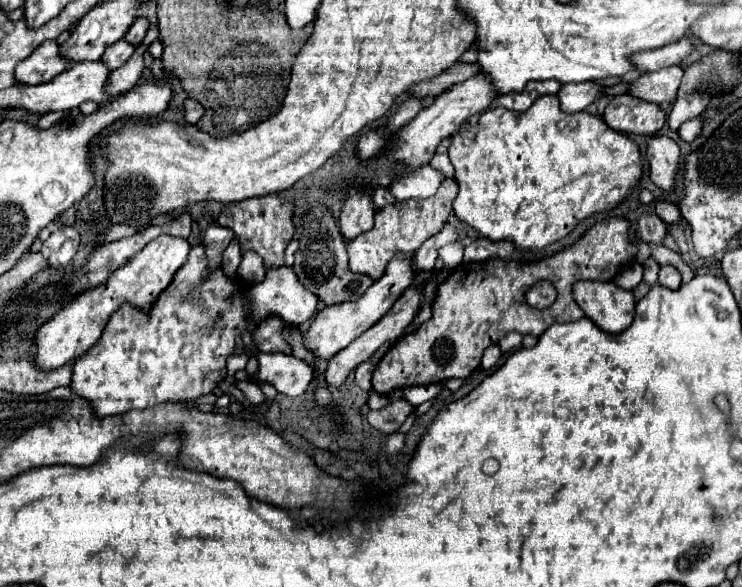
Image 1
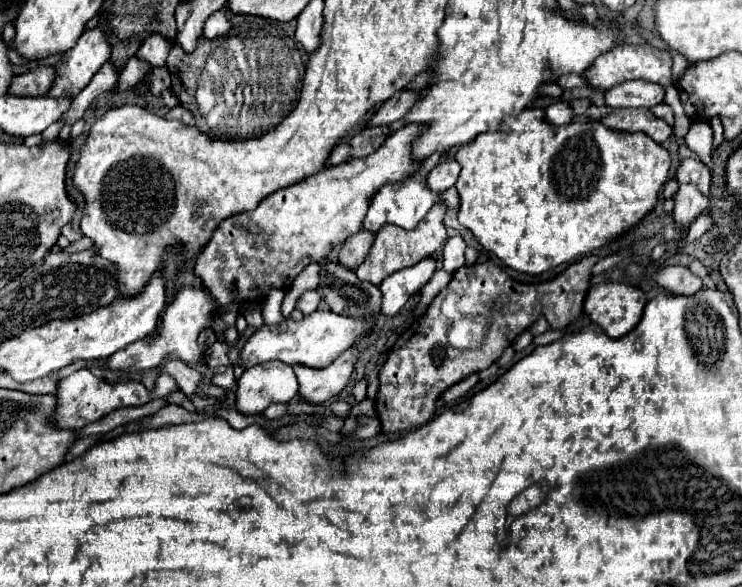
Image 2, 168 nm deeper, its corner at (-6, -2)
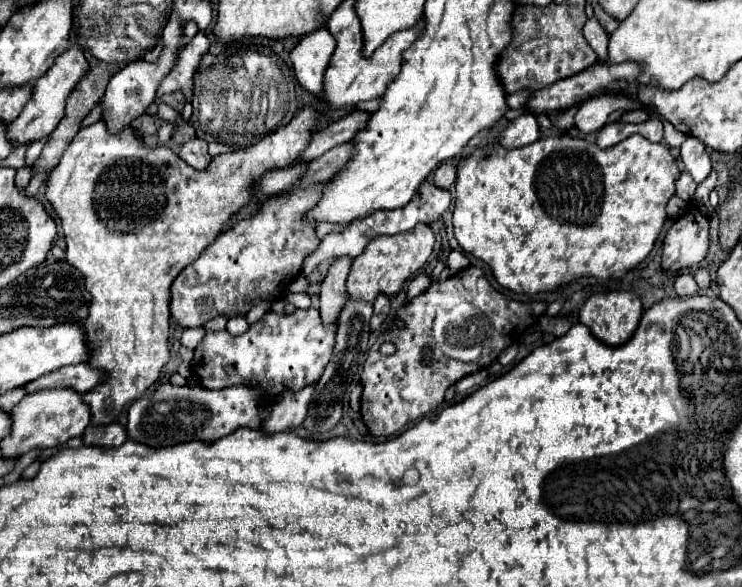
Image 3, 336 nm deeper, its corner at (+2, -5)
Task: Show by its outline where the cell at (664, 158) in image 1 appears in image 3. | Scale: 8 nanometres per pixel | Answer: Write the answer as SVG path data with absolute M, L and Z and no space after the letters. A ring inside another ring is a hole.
M696 211L696 217L678 219L666 233L662 247L662 269L668 273L678 273L680 269L698 267L708 255L708 219Z

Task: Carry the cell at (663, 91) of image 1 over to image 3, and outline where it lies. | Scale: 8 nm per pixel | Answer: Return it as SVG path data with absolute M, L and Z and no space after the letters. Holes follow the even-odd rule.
M598 95L592 99L586 99L576 117L574 117L574 129L578 129L582 135L594 133L602 129L602 125L608 123L608 117L616 109L636 109L638 105L628 95Z

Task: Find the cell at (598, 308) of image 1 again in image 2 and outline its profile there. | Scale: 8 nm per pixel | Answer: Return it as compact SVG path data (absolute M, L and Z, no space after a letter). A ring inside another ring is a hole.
M606 282L590 288L584 302L584 312L610 338L620 338L640 322L644 306L646 296L640 288Z

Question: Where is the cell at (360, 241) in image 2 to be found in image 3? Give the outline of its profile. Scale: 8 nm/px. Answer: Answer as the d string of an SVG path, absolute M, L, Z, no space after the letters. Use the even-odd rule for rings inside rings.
M338 257L332 263L332 267L320 287L320 317L328 325L338 323L338 313L342 311L342 305L346 303L346 297L348 297L346 277L348 277L350 265L352 265L352 259Z

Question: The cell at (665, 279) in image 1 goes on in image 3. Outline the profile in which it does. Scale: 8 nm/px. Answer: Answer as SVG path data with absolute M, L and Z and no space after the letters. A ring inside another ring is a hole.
M690 273L678 275L676 281L674 281L674 289L676 289L676 293L680 297L692 297L692 295L698 293L698 285L696 285L696 281L694 281L694 277Z

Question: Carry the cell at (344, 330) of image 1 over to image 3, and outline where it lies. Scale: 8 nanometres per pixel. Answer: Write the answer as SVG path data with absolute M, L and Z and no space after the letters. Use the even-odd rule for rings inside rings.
M314 307L296 309L290 315L268 311L242 335L224 331L206 331L194 349L192 373L206 389L224 389L232 385L260 387L266 399L276 399L286 389L298 391L314 385L332 357L336 327L324 325Z

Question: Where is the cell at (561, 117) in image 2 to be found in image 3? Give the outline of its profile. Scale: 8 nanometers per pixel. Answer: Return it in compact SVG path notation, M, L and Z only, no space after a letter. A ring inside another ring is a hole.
M520 115L508 123L504 133L498 139L498 145L504 149L516 149L534 143L540 137L540 127L536 125L534 115Z

